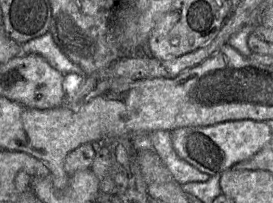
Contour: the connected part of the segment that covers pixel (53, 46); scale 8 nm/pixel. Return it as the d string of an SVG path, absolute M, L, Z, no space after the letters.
M50 32L22 44L21 51L25 55L37 54L42 56L63 75L74 73L86 77L83 70L61 51Z

